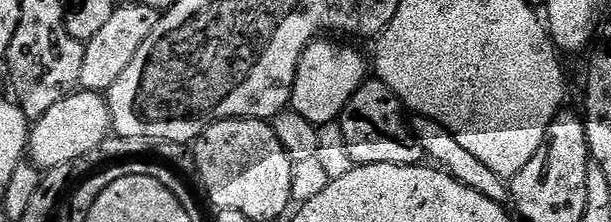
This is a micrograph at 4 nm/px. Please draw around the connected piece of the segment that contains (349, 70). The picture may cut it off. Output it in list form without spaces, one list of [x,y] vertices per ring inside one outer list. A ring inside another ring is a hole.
[[[320,37],[305,49],[291,94],[290,110],[301,113],[305,121],[316,125],[336,122],[339,114],[345,109],[349,97],[357,93],[357,89],[369,75],[368,60],[366,63],[353,48],[330,43],[327,39],[330,38]]]

